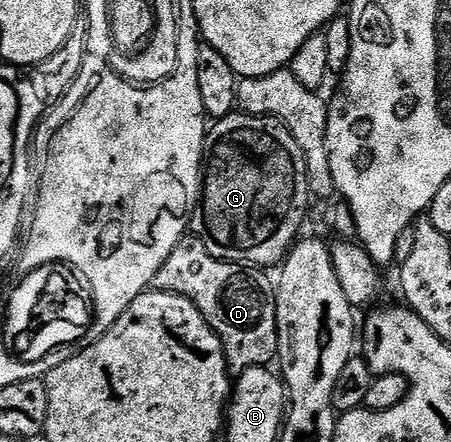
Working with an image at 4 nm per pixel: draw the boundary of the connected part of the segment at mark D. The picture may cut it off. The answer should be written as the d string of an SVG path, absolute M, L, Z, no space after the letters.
M188 234L173 248L173 254L161 266L155 275L154 291L172 292L189 298L201 310L205 322L221 338L223 353L227 359L228 369L238 374L250 368L270 365L279 354L279 327L277 326L277 306L275 305L276 285L267 277L266 271L246 264L231 264L227 260L218 260L209 254L205 242L198 235Z

